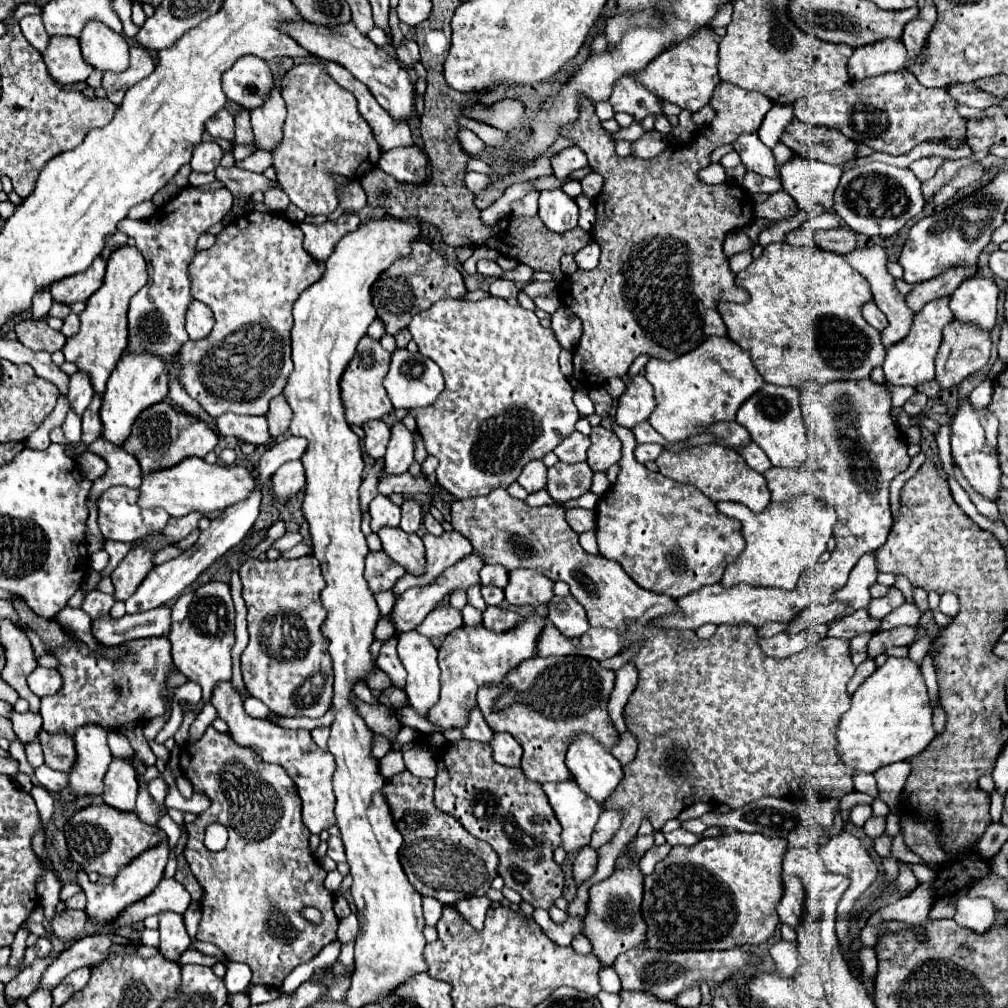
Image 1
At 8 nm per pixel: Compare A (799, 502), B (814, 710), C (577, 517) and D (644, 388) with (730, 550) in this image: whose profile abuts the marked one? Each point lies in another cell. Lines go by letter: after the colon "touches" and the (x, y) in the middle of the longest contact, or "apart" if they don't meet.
A: touches (740, 532)
B: touches (634, 580)
C: touches (595, 520)
D: touches (621, 424)

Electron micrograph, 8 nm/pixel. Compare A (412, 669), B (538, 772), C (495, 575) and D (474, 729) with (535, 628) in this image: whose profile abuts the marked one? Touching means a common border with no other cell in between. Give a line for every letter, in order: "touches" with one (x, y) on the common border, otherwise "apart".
A: touches (439, 683)
B: touches (501, 680)
C: apart
D: touches (468, 718)

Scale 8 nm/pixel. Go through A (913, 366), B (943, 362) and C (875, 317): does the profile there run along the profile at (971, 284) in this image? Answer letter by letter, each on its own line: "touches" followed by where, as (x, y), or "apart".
A: touches (949, 308)
B: touches (973, 322)
C: apart

